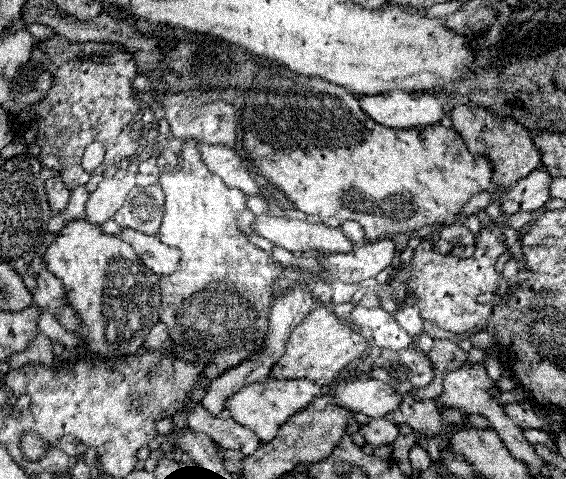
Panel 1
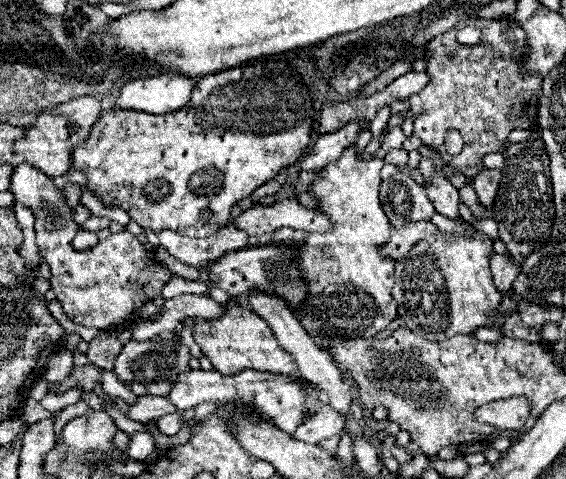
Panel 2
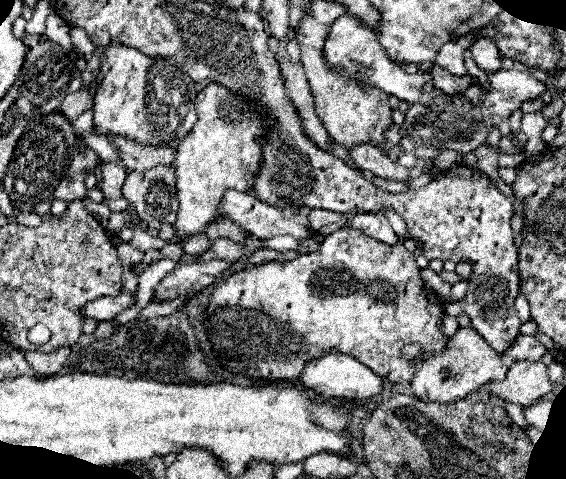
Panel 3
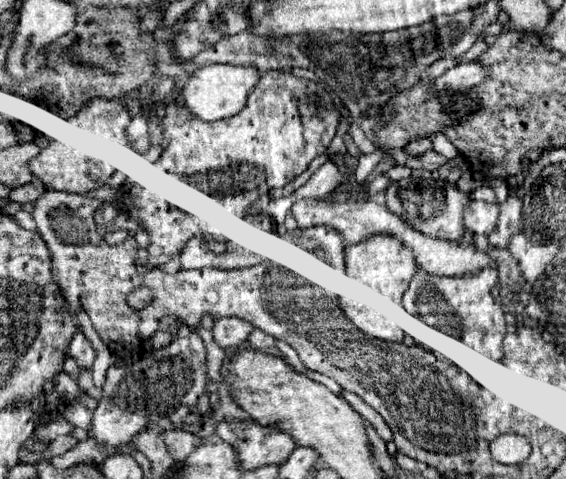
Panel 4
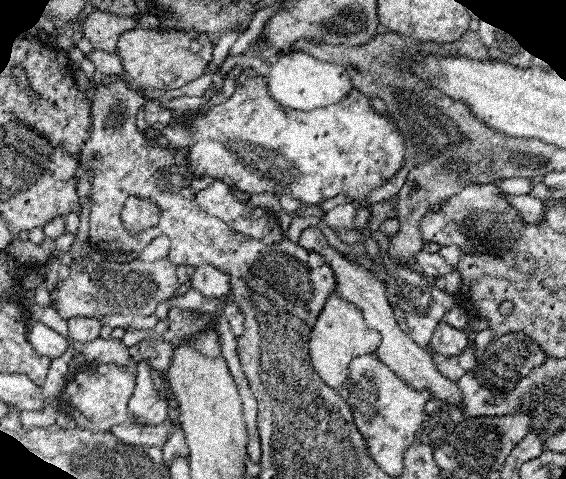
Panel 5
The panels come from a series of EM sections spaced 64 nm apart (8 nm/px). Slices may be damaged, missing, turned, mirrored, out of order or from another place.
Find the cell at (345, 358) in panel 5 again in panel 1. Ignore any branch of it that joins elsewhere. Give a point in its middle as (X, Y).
(219, 303)

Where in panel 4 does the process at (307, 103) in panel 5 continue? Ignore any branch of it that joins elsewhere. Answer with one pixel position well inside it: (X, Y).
(216, 92)

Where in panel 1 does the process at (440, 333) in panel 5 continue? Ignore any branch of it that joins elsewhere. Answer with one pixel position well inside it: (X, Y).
(109, 194)

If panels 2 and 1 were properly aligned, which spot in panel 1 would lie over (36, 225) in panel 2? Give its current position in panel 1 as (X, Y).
(511, 232)

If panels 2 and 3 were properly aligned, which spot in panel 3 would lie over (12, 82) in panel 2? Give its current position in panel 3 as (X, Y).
(488, 437)

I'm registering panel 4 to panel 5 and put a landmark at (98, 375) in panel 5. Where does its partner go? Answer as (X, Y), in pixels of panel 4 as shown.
(190, 472)

